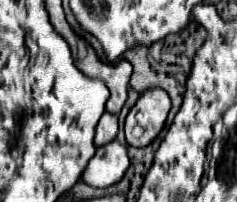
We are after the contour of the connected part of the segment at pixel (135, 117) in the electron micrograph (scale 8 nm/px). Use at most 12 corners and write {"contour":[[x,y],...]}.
{"contour":[[148,89],[130,109],[132,147],[150,145],[170,113],[164,89]]}

